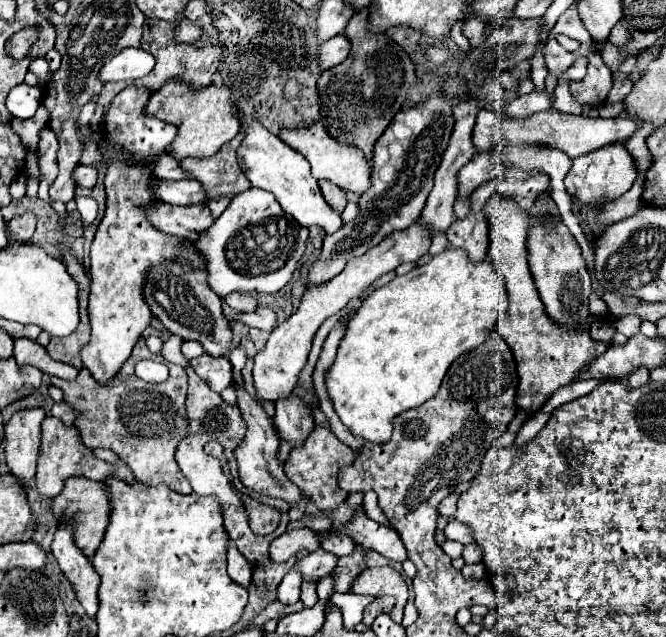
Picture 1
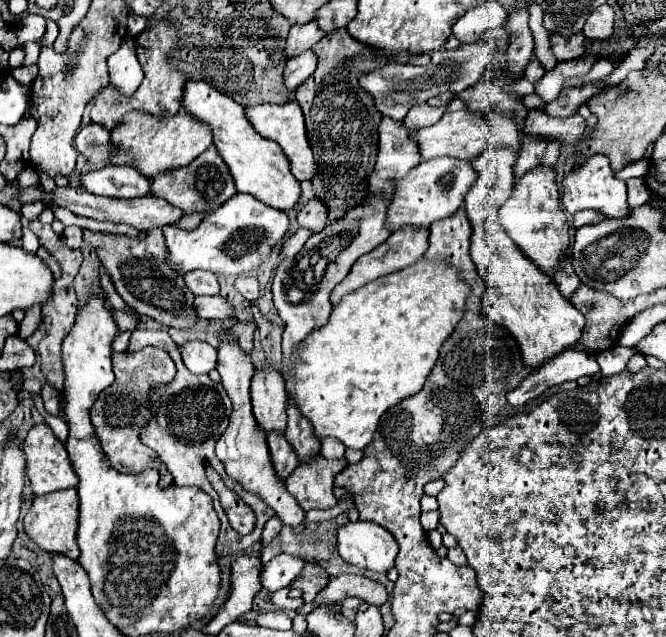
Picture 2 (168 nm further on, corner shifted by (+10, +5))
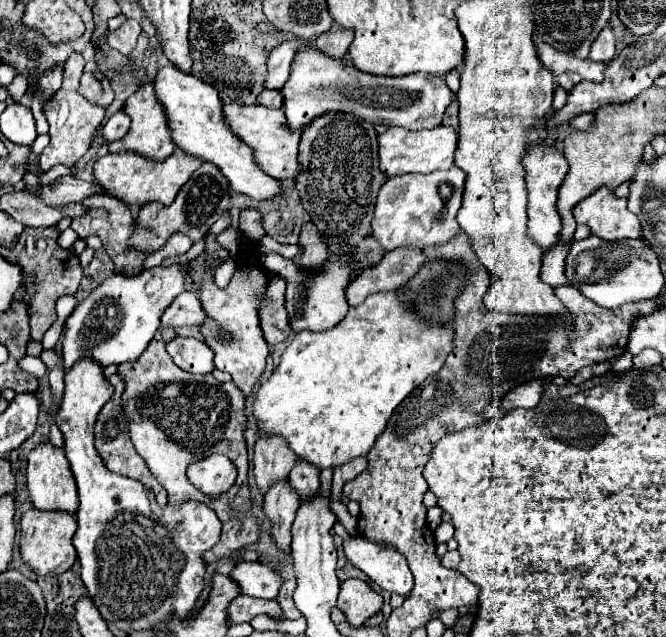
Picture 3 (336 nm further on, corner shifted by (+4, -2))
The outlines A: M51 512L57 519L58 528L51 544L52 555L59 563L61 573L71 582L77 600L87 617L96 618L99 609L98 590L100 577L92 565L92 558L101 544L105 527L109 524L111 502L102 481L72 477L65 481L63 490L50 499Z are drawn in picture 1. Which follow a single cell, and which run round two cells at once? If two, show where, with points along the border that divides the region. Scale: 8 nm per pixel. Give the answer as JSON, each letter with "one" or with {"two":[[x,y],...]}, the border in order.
{"A":{"two":[[58,525],[71,525],[74,544],[91,561]]}}

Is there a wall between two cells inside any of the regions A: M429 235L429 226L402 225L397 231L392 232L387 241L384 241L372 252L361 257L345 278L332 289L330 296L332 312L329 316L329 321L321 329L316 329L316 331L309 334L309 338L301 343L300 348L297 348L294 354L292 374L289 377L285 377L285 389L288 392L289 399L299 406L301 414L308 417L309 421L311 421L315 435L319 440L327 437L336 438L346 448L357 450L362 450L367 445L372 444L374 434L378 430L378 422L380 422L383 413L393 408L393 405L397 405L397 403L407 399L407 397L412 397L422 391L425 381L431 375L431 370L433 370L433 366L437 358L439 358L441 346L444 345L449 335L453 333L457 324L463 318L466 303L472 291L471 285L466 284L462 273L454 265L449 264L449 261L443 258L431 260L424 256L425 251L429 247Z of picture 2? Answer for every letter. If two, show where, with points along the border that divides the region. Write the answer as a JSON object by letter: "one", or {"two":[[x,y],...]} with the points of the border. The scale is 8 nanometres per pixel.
{"A":{"two":[[423,256],[412,264],[379,276],[375,280],[366,282],[348,292],[332,308]]}}

